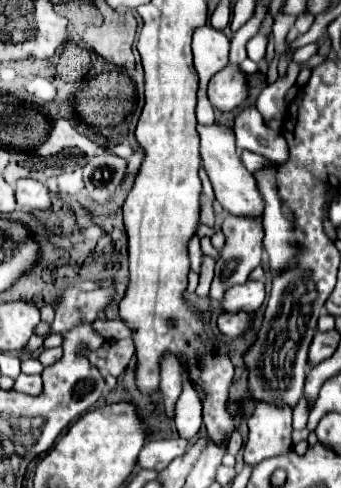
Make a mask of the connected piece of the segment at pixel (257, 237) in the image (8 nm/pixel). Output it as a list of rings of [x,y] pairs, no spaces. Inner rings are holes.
[[[225,214],[221,230],[225,232],[227,244],[221,250],[221,260],[217,260],[217,264],[215,264],[215,278],[211,282],[211,298],[217,300],[217,302],[223,300],[225,292],[231,286],[247,282],[251,270],[261,264],[261,254],[263,254],[263,244],[261,244],[263,242],[263,226],[261,226],[261,220],[239,218],[239,216]]]

